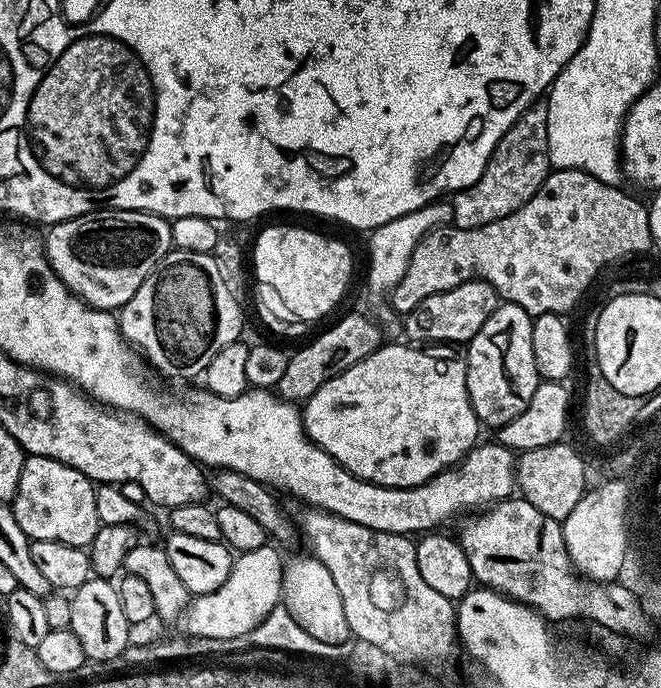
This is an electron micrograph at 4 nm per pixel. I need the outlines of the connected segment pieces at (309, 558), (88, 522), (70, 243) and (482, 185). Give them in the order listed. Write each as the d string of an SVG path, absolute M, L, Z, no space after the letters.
M305 554L290 559L284 565L284 580L281 582L282 604L296 620L298 626L313 638L330 644L346 643L350 640L346 613L342 610L342 598L330 570L322 566L315 556Z
M28 456L11 501L12 513L31 541L53 540L88 548L101 526L95 505L96 489L93 481L62 462L54 462L54 458Z
M110 208L93 212L87 216L75 216L73 220L62 220L51 225L46 235L48 263L71 292L85 304L101 310L119 310L142 286L147 276L159 269L161 260L173 251L172 225L163 216L152 212L125 212Z
M533 106L520 115L519 120L504 133L496 144L484 173L471 190L465 191L464 204L452 204L450 216L458 228L481 228L492 220L509 216L526 201L531 200L544 184L550 171L548 158L548 109Z

